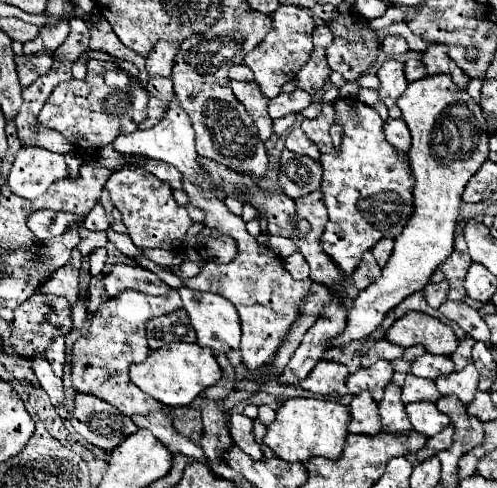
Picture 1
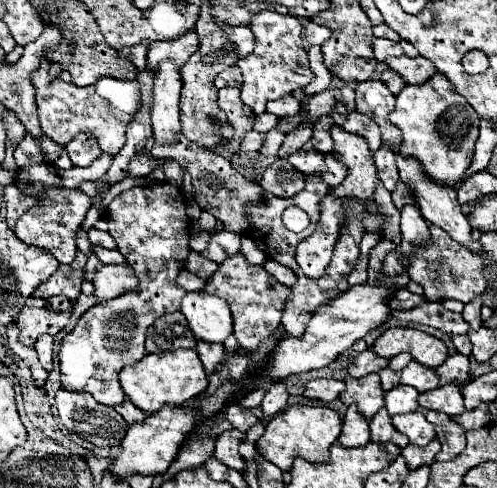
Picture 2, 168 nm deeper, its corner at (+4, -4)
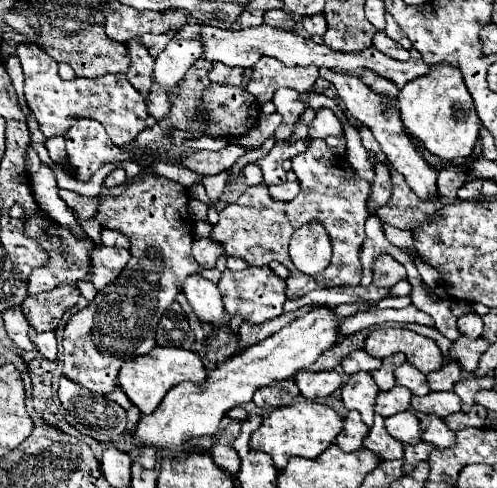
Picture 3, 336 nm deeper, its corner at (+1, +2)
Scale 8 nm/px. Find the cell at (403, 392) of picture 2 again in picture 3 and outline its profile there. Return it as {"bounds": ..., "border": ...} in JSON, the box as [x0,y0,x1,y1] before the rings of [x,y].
{"bounds":[376,385,412,417],"border":[[[396,385],[390,391],[380,391],[376,397],[376,413],[380,413],[382,417],[402,413],[410,409],[410,397],[412,393],[402,389],[402,385]]]}

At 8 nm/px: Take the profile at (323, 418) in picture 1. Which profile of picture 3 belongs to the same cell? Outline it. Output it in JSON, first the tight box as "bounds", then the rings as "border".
{"bounds":[250,401,342,469],"border":[[[316,401],[292,403],[292,405],[272,409],[272,413],[262,421],[260,429],[252,433],[250,447],[256,451],[268,453],[274,465],[282,469],[286,461],[294,455],[306,457],[306,459],[318,457],[328,445],[336,441],[340,431],[342,431],[342,417],[332,407],[316,403]]]}

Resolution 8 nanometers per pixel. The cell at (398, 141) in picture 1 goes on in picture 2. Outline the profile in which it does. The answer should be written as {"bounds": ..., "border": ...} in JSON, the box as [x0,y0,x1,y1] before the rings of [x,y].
{"bounds":[373,147,399,193],"border":[[[381,147],[379,151],[375,151],[373,159],[375,159],[375,167],[381,183],[391,193],[399,181],[399,171],[395,171],[395,153],[391,153],[389,147]]]}

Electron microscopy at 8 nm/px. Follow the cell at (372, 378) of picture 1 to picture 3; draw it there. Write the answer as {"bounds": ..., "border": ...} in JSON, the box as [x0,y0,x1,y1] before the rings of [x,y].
{"bounds":[342,373,380,425],"border":[[[356,373],[356,375],[350,375],[350,379],[342,387],[342,401],[344,401],[346,409],[360,411],[362,421],[366,425],[372,425],[374,401],[376,401],[378,393],[380,393],[380,389],[370,373]]]}

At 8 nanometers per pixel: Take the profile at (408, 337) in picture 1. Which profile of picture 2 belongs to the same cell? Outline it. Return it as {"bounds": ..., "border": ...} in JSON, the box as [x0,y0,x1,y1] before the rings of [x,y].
{"bounds":[371,327,449,369],"border":[[[403,327],[387,329],[383,335],[377,337],[371,351],[385,359],[391,359],[399,353],[411,353],[411,357],[417,363],[431,367],[431,369],[439,367],[449,355],[443,341],[439,341],[423,331],[403,329]]]}

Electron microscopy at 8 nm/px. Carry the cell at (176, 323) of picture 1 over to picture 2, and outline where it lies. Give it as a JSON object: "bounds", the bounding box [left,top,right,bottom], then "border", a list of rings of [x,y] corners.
{"bounds":[147,311,197,353],"border":[[[181,311],[163,315],[147,331],[147,353],[165,353],[181,347],[193,349],[195,343],[197,341],[187,327],[187,319],[183,319]]]}

